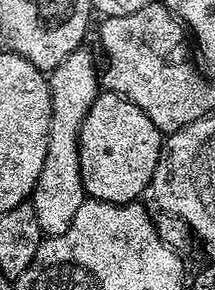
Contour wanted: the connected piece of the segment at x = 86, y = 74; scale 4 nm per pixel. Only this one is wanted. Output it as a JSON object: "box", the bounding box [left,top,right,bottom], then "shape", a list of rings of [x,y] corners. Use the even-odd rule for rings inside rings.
{"box":[30,47,102,237],"shape":[[[80,47],[51,72],[48,89],[52,91],[52,121],[46,162],[42,166],[42,174],[38,174],[38,182],[30,197],[34,214],[38,214],[38,226],[45,237],[66,234],[66,230],[70,230],[70,222],[74,222],[74,214],[78,214],[78,206],[82,206],[86,198],[78,166],[78,138],[86,110],[90,110],[94,98],[102,91],[97,57],[95,60],[87,52],[87,47]]]}

